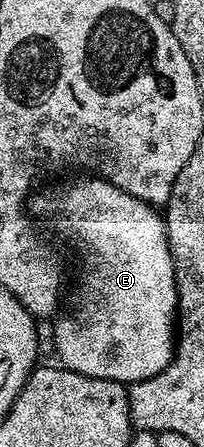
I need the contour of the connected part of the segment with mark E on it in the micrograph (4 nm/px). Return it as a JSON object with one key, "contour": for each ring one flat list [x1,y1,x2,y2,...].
{"contour":[[96,175,82,177,85,177,82,181,61,185,50,193,41,193,38,197,36,194,31,201,31,209,41,217,49,216,57,224,58,231,66,233,74,247,85,256,81,261,82,281,77,285,73,306,66,317,58,316,52,322,56,360,64,368,95,379,122,383,146,381,168,367,175,348,177,280,169,237,165,234,165,219,154,206,135,199,135,195,115,187,110,181]]}

